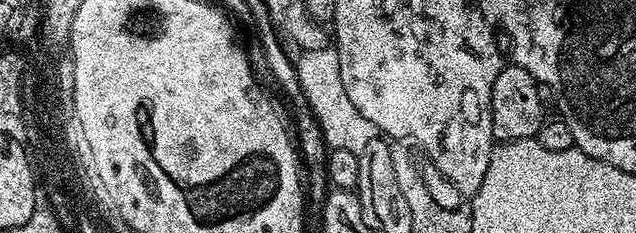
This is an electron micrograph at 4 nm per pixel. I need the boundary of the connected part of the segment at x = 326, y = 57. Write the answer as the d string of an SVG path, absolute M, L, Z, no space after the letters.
M333 46L324 49L303 51L297 56L296 66L300 89L320 125L322 135L326 138L326 146L330 151L348 149L348 153L359 155L376 138L380 132L356 105L352 105L348 93L344 89L344 81L340 81L340 57Z

